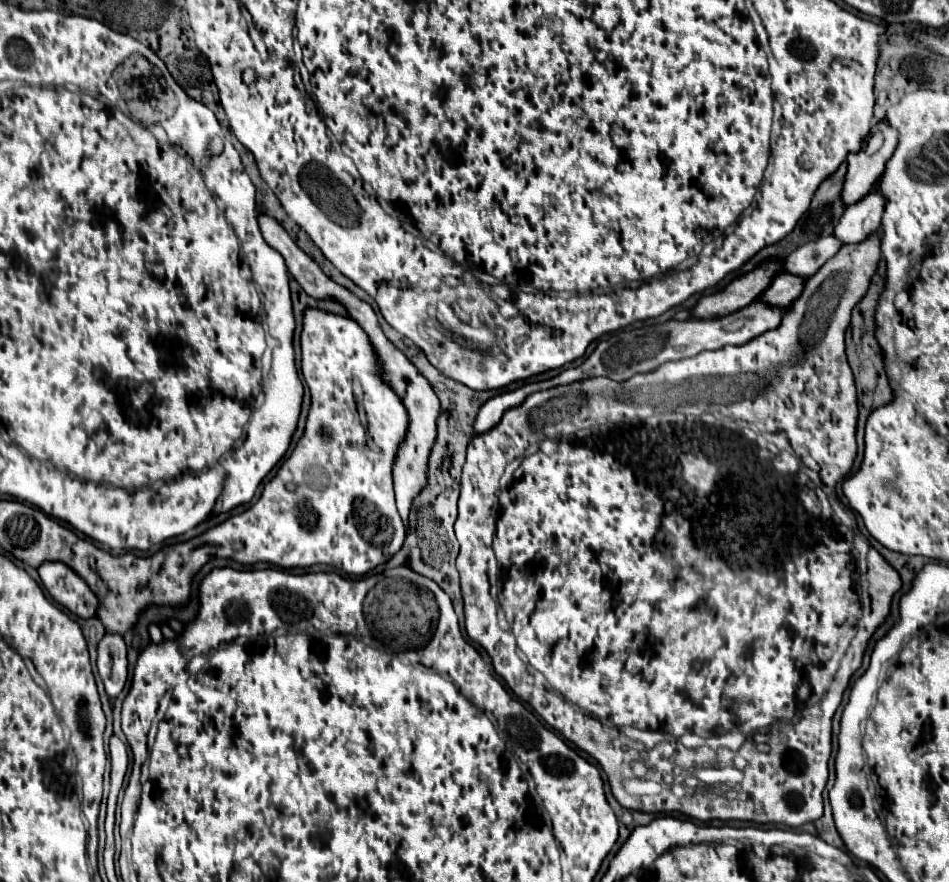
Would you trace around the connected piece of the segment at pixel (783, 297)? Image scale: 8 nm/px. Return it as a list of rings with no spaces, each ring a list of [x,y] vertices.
[[[779,273],[775,277],[777,279],[773,279],[769,289],[763,293],[763,299],[779,307],[789,307],[801,295],[805,287],[805,279],[791,273]]]

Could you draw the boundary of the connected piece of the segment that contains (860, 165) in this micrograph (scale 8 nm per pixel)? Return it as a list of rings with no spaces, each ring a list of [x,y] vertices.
[[[887,119],[875,123],[871,127],[871,135],[873,133],[883,135],[883,145],[875,153],[867,155],[865,143],[863,143],[863,147],[857,153],[849,153],[849,157],[847,157],[849,171],[847,171],[845,187],[843,187],[845,205],[859,201],[861,197],[865,197],[873,189],[873,185],[877,183],[877,179],[881,179],[885,165],[897,147],[897,139],[899,139],[897,129],[889,127]]]

